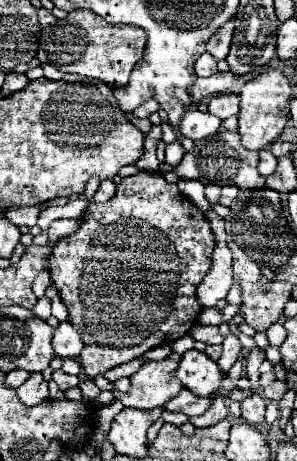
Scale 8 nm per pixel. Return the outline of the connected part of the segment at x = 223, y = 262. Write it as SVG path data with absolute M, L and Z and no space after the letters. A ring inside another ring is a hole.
M207 211L207 219L211 223L211 229L215 231L215 251L213 251L213 265L201 285L197 287L197 299L201 307L213 307L217 301L225 299L231 285L233 285L233 273L231 273L231 251L225 243L225 223L215 211Z

